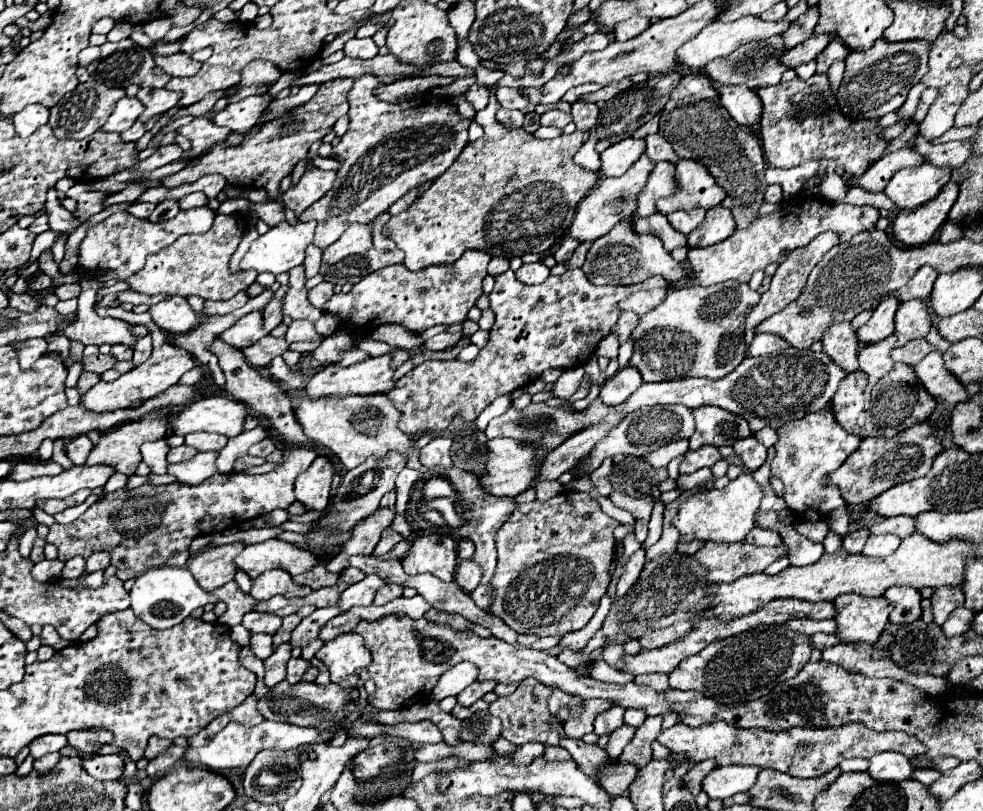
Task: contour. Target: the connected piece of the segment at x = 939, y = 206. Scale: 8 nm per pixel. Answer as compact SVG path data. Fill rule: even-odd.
M955 182L943 186L943 190L931 202L915 208L915 210L901 210L893 222L893 234L907 246L923 246L931 242L937 230L947 222L949 210L959 194Z

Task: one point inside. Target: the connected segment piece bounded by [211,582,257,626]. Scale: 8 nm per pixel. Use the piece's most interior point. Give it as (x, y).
(238, 604)

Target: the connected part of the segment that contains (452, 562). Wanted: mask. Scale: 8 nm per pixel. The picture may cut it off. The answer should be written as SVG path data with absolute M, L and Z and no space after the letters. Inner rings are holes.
M425 534L411 546L407 558L403 558L403 570L407 574L431 572L433 576L451 582L457 566L455 540L447 534Z

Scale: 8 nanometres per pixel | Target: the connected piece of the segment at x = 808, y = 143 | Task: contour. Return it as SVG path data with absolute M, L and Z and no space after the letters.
M787 70L779 84L759 88L757 94L763 102L761 140L771 168L793 168L809 160L829 158L845 168L843 176L849 176L849 186L859 186L859 178L889 146L879 120L851 120L841 112L837 92L831 88L827 74L813 74L809 80L801 80L795 70Z

